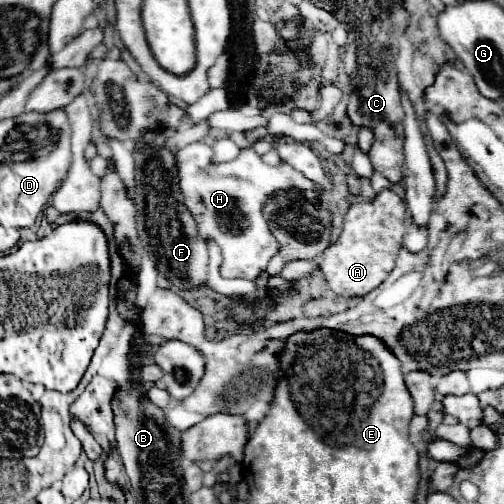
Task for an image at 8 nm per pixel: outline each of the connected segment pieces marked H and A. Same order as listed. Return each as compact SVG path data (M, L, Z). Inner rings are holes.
M192 143L192 145L186 145L184 149L180 149L178 153L176 153L176 165L178 165L178 175L180 175L180 189L182 189L182 195L184 195L184 203L186 203L186 207L190 209L190 213L194 215L194 219L198 221L198 233L200 233L200 237L202 239L208 239L208 237L214 237L216 239L216 243L220 245L220 249L222 249L222 257L224 257L224 261L222 261L222 267L220 267L220 273L222 273L222 277L242 277L242 279L250 279L250 281L254 281L264 269L266 269L266 265L268 265L268 261L272 259L272 255L276 255L278 253L278 241L272 237L272 233L270 233L270 229L268 229L268 225L266 225L266 219L262 217L262 205L268 201L268 197L274 193L274 191L278 191L278 189L300 189L302 193L304 193L304 197L306 199L310 199L310 201L314 201L316 205L320 205L318 203L318 199L316 199L316 183L314 181L310 181L310 179L306 179L302 173L298 173L296 169L292 169L290 165L286 165L286 163L280 163L280 165L276 165L276 167L270 167L270 165L266 165L266 163L262 163L262 159L256 155L256 151L252 149L252 147L246 147L246 149L242 149L240 151L240 155L234 159L234 161L228 161L228 163L220 163L220 165L212 165L212 147L208 147L208 145L204 145L204 143Z
M382 189L372 201L354 203L344 217L340 237L318 257L328 287L342 297L362 297L376 289L392 271L404 233L406 205L392 189Z

